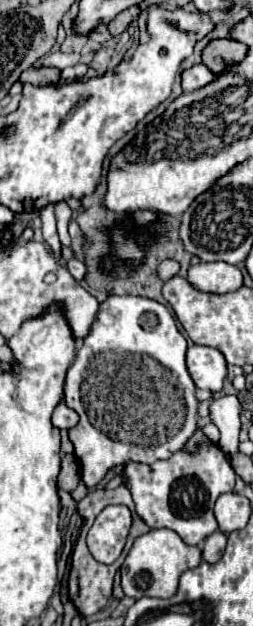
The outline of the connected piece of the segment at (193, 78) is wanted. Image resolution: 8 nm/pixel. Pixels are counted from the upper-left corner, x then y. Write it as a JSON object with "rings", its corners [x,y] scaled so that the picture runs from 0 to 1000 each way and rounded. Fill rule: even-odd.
{"rings":[[[787,101],[723,117],[723,145],[779,145],[779,142],[826,136],[842,126],[850,126],[850,120],[802,101]]]}

